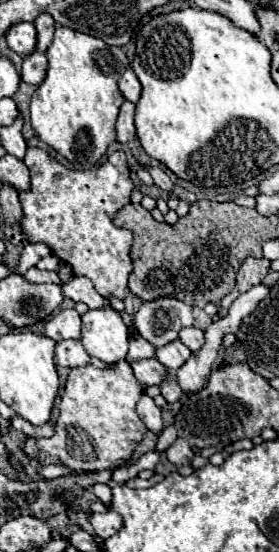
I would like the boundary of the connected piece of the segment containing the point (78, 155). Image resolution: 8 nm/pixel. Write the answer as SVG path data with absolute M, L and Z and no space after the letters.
M69 27L55 29L55 39L45 55L49 59L49 67L45 81L31 97L31 127L43 143L55 149L69 163L97 165L107 153L107 147L115 141L115 119L121 103L125 101L117 87L117 79L121 77L119 71L125 71L129 67L129 59L121 47L109 47L101 39L73 31Z

